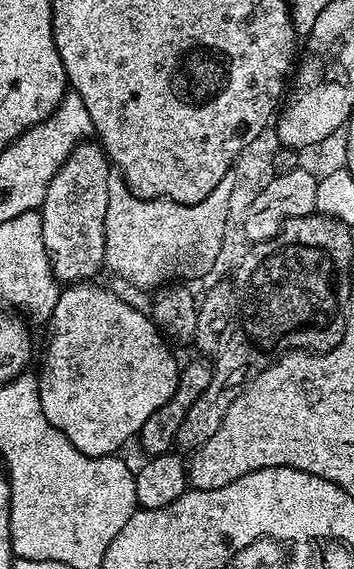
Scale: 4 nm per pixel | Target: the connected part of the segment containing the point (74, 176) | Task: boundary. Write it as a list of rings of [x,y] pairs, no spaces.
[[[88,139],[77,144],[71,155],[58,167],[54,179],[50,179],[44,192],[44,203],[38,212],[42,219],[42,239],[52,265],[52,276],[60,283],[84,283],[104,265],[104,224],[106,223],[106,199],[110,199],[108,183],[110,162],[107,153],[95,140]]]

